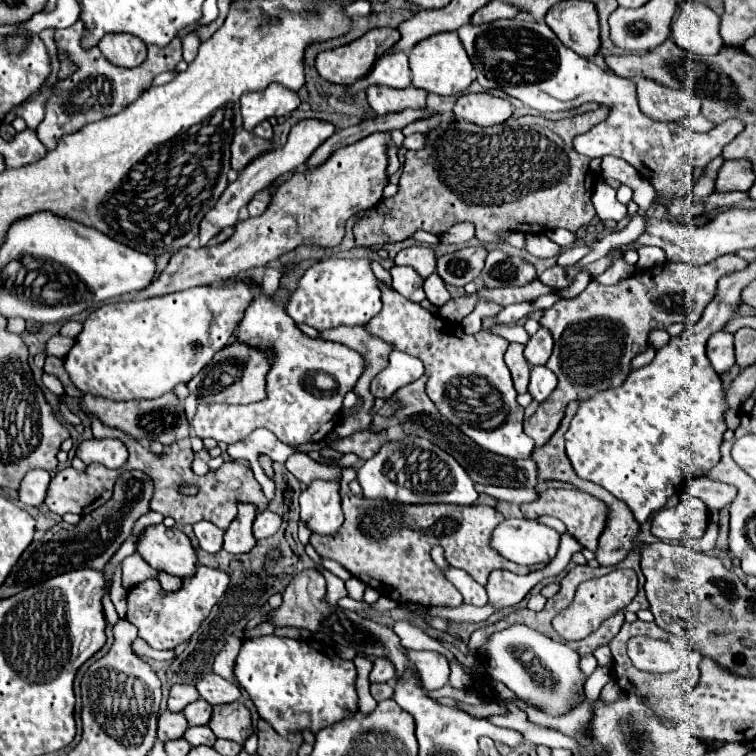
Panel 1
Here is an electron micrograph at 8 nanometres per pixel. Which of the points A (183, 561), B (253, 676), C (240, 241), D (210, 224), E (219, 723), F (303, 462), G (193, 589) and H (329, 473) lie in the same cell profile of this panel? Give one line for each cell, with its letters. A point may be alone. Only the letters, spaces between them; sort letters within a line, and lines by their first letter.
A
B
C
D
E
F H
G

